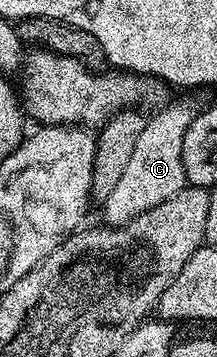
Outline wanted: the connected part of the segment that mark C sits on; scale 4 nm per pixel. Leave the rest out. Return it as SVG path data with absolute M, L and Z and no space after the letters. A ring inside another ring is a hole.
M168 103L160 110L154 111L157 113L146 119L125 173L119 177L115 190L111 190L111 194L107 194L107 198L103 201L106 225L120 226L131 222L139 214L159 206L159 202L167 202L175 198L179 190L186 188L187 181L183 170L183 136L191 126L195 108L189 104L173 103Z

